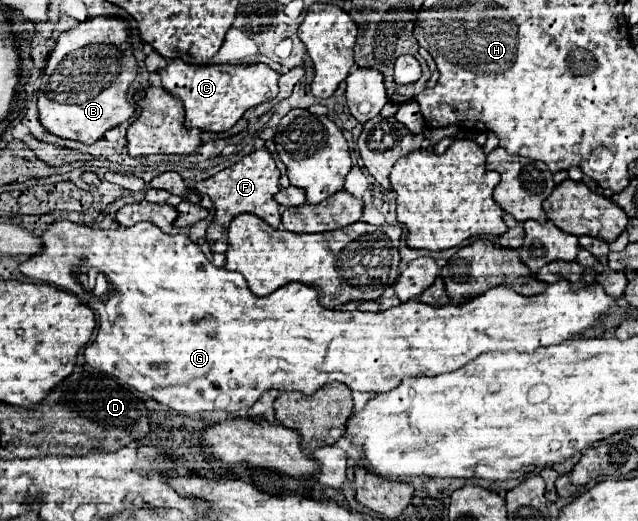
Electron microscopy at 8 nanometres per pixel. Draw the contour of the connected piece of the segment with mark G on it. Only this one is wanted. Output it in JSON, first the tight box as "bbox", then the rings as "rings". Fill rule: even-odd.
{"bbox":[18,220,622,416],"rings":[[[56,220],[52,224],[46,226],[46,230],[42,232],[42,252],[36,256],[30,256],[26,262],[22,262],[18,268],[20,272],[34,280],[34,282],[48,282],[54,284],[62,290],[72,292],[80,302],[84,302],[88,308],[94,310],[94,314],[98,316],[98,330],[96,330],[96,338],[94,342],[90,342],[90,346],[86,346],[84,350],[84,360],[102,374],[120,379],[122,384],[130,384],[136,390],[144,392],[146,396],[154,398],[158,404],[168,406],[172,410],[178,410],[186,416],[192,416],[196,412],[202,410],[226,410],[226,412],[238,412],[238,410],[248,410],[260,396],[262,392],[276,388],[276,390],[300,390],[304,394],[314,394],[318,388],[322,388],[324,384],[330,382],[342,382],[346,384],[350,390],[360,390],[360,392],[386,392],[392,390],[400,384],[400,380],[404,380],[406,376],[436,376],[436,374],[444,374],[444,372],[454,372],[462,366],[466,366],[468,362],[472,362],[474,358],[478,358],[484,352],[534,352],[540,346],[552,346],[552,344],[562,344],[570,338],[580,336],[584,330],[594,328],[598,324],[602,324],[610,314],[622,310],[622,306],[618,304],[618,300],[614,296],[608,296],[604,292],[604,288],[600,284],[588,284],[584,288],[574,288],[572,282],[568,280],[558,280],[554,284],[550,284],[546,288],[544,294],[534,294],[534,296],[522,296],[518,292],[514,292],[510,286],[494,286],[490,290],[486,290],[484,294],[466,298],[464,302],[448,302],[444,306],[432,306],[432,304],[424,304],[424,302],[416,302],[416,300],[408,300],[404,304],[398,304],[394,308],[388,310],[380,310],[380,312],[342,312],[342,310],[328,310],[318,302],[318,292],[316,288],[310,288],[308,284],[300,284],[300,282],[290,282],[282,288],[278,288],[276,292],[258,298],[250,292],[250,288],[246,286],[246,280],[242,278],[242,274],[238,272],[230,272],[224,268],[216,268],[200,250],[198,244],[194,244],[186,234],[164,234],[156,224],[148,224],[148,222],[138,222],[132,228],[124,228],[118,226],[116,230],[102,230],[102,228],[90,228],[84,224],[76,224],[70,220]],[[98,274],[104,274],[106,282],[110,284],[108,292],[104,296],[96,296],[94,294],[94,286],[96,286],[96,278]]]}

